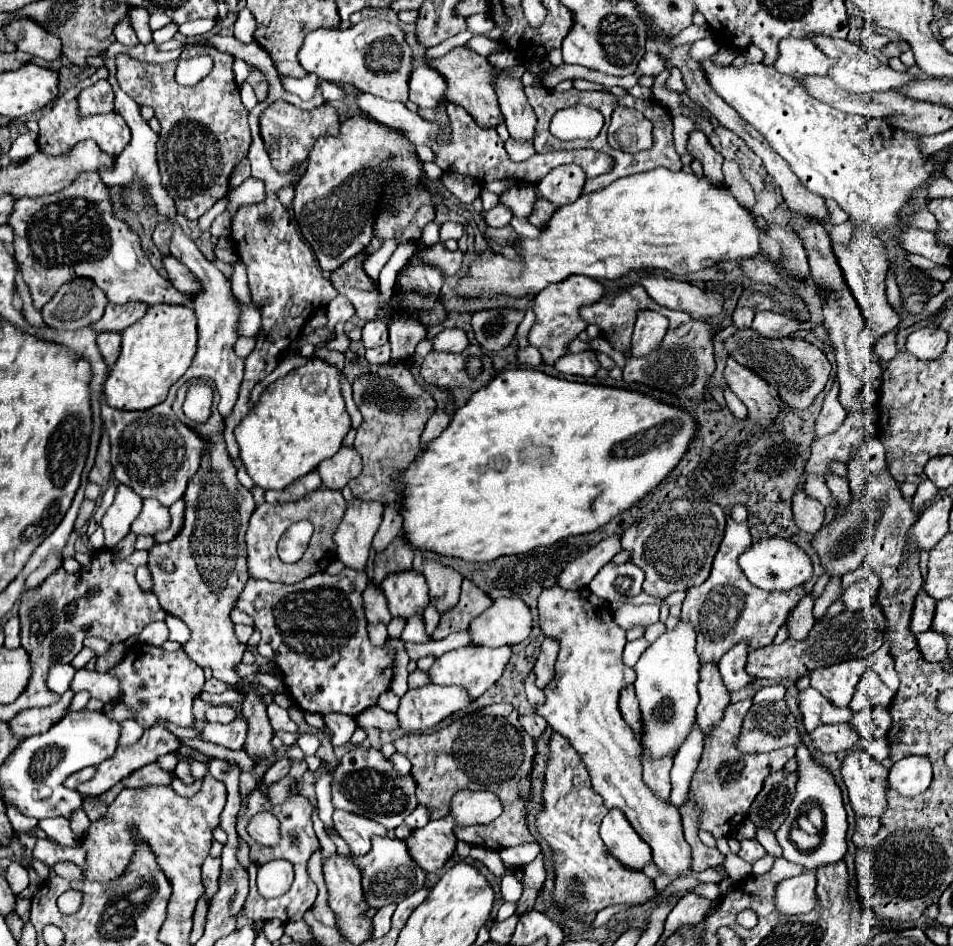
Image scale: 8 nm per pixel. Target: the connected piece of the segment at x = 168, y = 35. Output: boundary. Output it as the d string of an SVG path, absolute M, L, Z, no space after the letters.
M174 22L169 23L169 25L153 32L153 41L157 44L169 41L174 37L178 28L179 26Z

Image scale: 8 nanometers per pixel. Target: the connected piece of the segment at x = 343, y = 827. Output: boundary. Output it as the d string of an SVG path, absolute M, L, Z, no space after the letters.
M335 811L333 821L335 821L337 833L347 841L347 845L351 847L351 853L355 855L365 855L371 849L373 835L387 833L387 829L383 829L383 825L379 825L377 821L371 821L367 817L359 817L347 811Z

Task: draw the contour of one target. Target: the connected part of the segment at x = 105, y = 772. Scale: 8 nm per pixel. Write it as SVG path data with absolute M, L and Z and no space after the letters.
M155 725L155 727L151 727L151 729L145 729L143 737L141 737L141 739L139 739L135 745L129 745L129 747L119 747L119 749L115 751L115 755L113 755L111 759L103 761L103 765L99 765L99 767L97 767L95 775L93 775L89 781L79 783L75 791L77 791L77 793L81 793L83 797L99 797L101 793L109 791L109 789L111 789L115 783L119 783L121 779L129 777L133 771L141 769L143 765L155 763L155 761L157 761L157 757L167 755L169 751L175 751L177 747L181 747L179 739L177 739L173 733L169 733L165 727Z

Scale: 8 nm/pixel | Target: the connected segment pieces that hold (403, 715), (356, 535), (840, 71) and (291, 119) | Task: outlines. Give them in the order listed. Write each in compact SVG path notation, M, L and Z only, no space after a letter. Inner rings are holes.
M425 685L419 689L411 689L405 693L397 709L399 727L407 733L427 731L467 705L467 693L455 685Z
M353 497L353 501L347 503L345 515L333 535L337 559L345 567L365 569L373 535L383 521L383 511L385 507L381 503L363 501L359 497Z
M815 37L813 39L815 45L827 55L827 57L833 57L837 59L837 65L831 67L829 71L829 77L843 89L847 91L857 91L857 93L865 93L865 91L897 91L901 87L905 87L907 83L915 81L917 77L911 75L909 71L905 73L897 73L893 71L889 65L881 63L879 59L875 59L869 51L861 49L859 45L855 43L849 43L849 41L843 41L843 39L831 39L831 37Z
M275 101L261 113L259 123L261 123L261 135L265 139L265 147L277 171L291 171L295 165L301 165L307 159L317 137L339 135L339 115L331 103L323 103L313 111L301 111L299 107L287 101Z

